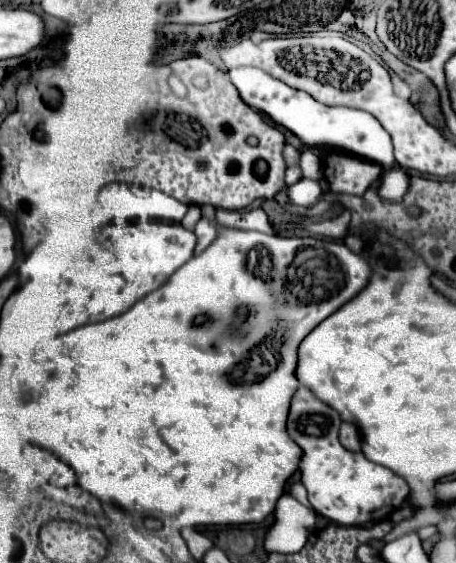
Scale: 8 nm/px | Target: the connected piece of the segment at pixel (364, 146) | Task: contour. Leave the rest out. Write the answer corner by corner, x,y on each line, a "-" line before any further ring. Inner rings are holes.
234,67
228,73
240,97
250,107
266,113
272,121
292,131
296,137
300,137
304,145
324,145
324,147
344,149
346,153
374,161
382,167
392,167
396,163
394,153
392,153
392,139
374,115
362,109
352,109
352,107
322,105
314,101
308,93
288,87
286,83
274,79
272,75
268,75
266,71
258,67

